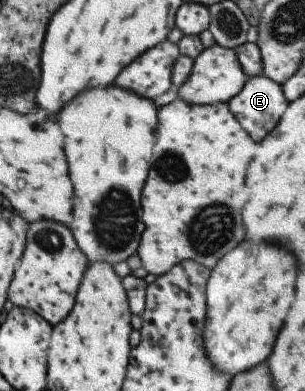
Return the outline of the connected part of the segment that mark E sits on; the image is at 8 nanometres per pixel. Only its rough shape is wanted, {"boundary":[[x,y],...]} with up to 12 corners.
{"boundary":[[249,77],[227,101],[256,143],[276,127],[289,101],[281,85]]}

